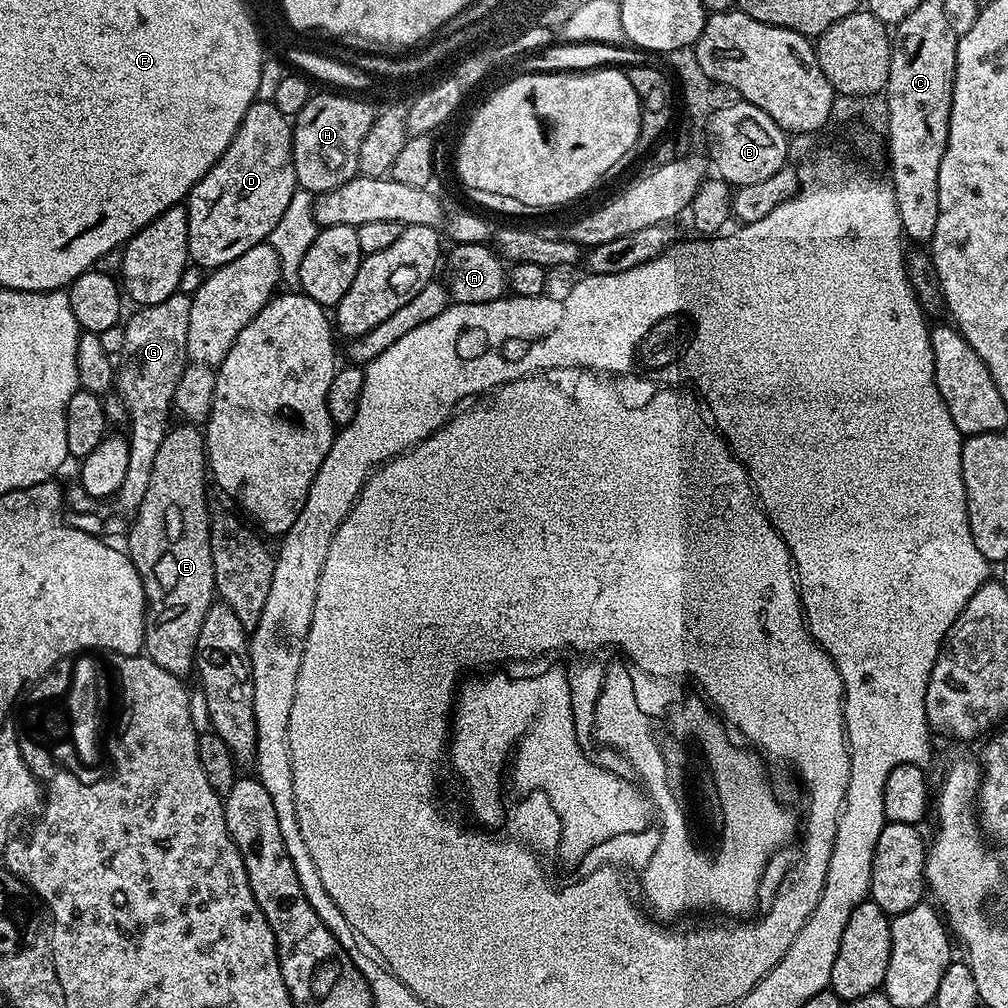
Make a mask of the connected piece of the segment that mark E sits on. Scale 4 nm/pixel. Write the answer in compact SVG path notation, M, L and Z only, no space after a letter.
M180 422L180 425L169 427L168 432L162 438L162 446L158 446L158 454L154 454L154 470L150 470L150 486L146 486L146 498L142 498L142 506L137 510L134 519L131 521L132 529L128 532L128 545L126 551L134 562L134 566L140 575L140 581L144 587L144 599L146 611L144 613L144 647L143 651L162 670L170 670L170 674L181 678L187 677L187 672L193 671L196 663L196 647L198 646L198 634L202 630L202 618L212 608L216 596L216 579L214 578L214 562L212 561L212 524L208 520L208 488L204 483L209 483L210 473L206 463L206 436L195 423Z

